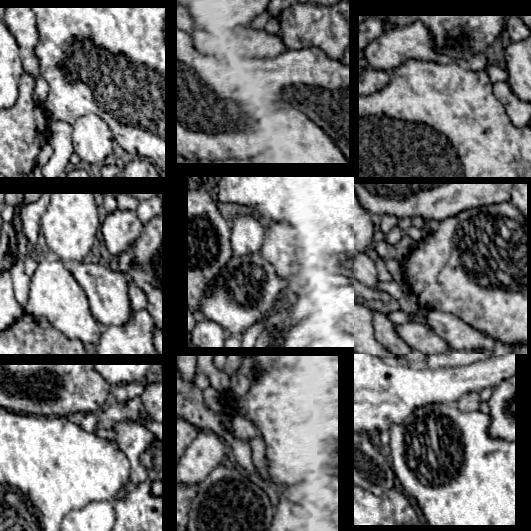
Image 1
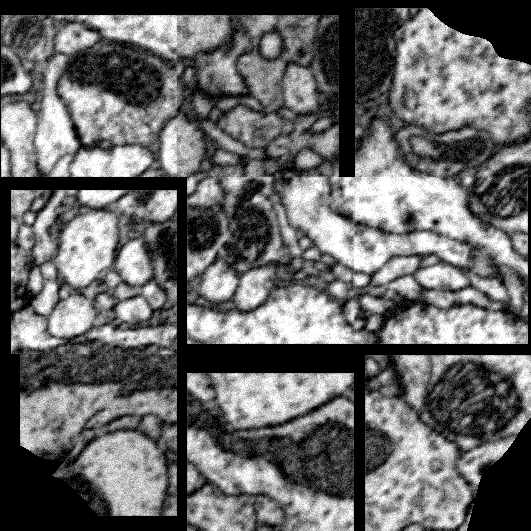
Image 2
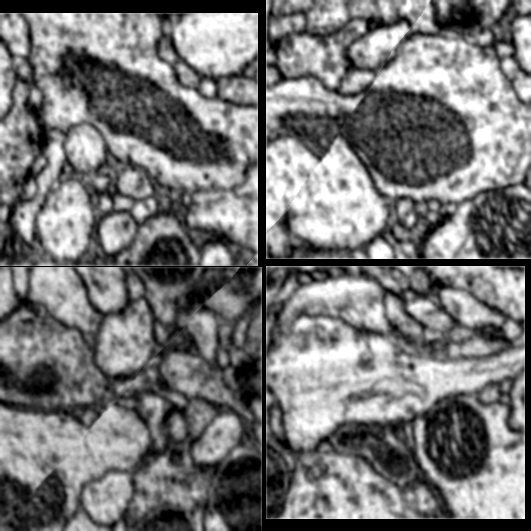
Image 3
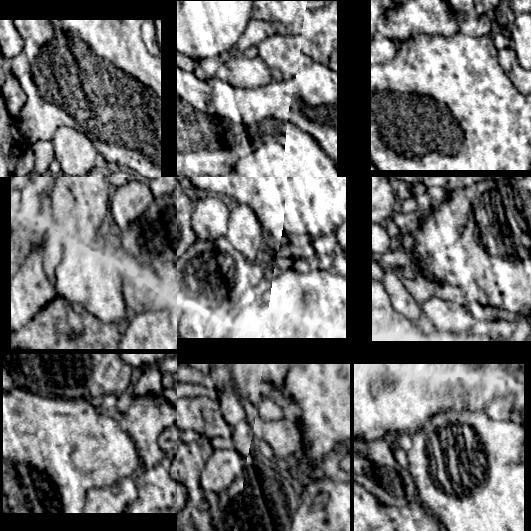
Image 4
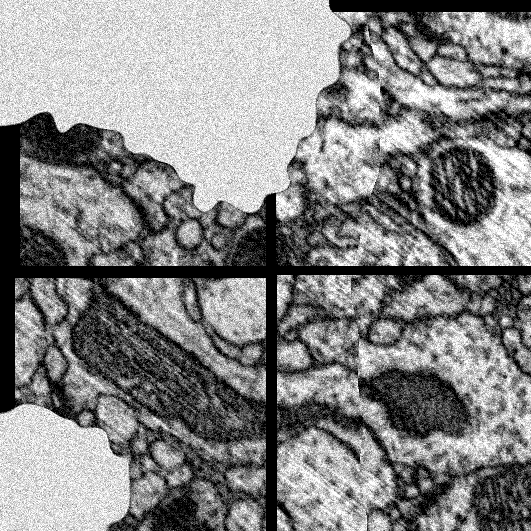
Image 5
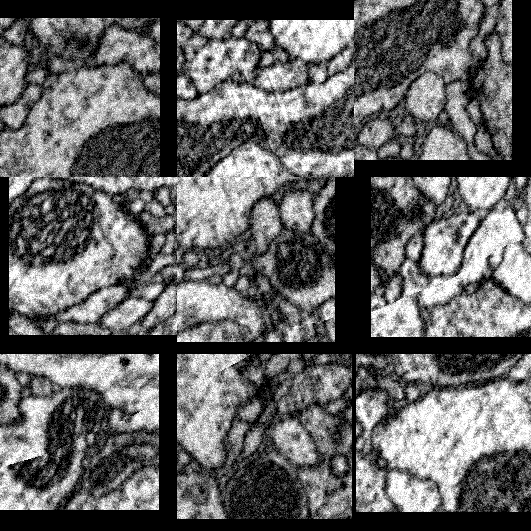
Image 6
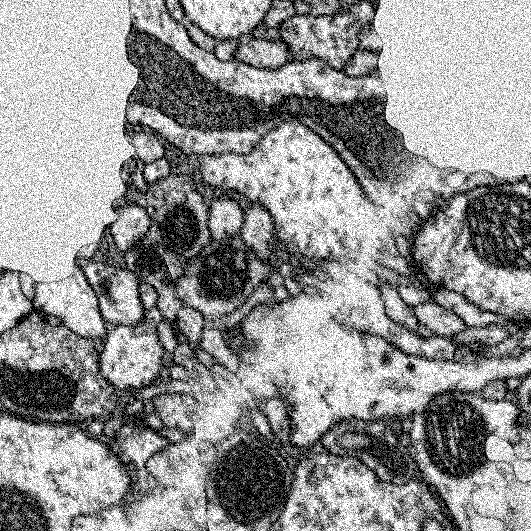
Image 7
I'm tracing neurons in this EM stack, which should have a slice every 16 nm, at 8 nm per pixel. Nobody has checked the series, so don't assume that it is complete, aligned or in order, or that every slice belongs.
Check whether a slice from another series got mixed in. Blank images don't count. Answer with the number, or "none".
none

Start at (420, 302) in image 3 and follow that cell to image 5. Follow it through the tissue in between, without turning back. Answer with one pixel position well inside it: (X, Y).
(450, 73)

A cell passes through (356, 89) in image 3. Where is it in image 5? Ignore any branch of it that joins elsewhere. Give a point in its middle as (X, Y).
(385, 331)

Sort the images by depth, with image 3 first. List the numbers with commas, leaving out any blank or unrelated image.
3, 1, 6, 7, 2, 4, 5

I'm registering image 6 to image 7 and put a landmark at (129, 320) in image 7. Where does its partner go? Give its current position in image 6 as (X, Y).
(432, 272)

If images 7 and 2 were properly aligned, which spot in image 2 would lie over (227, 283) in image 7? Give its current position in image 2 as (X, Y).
(253, 224)

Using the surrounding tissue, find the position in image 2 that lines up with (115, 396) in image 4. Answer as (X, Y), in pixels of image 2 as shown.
(178, 77)

